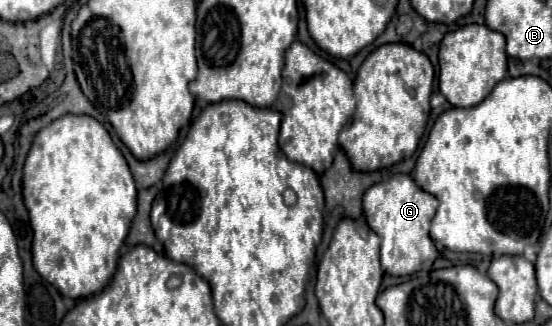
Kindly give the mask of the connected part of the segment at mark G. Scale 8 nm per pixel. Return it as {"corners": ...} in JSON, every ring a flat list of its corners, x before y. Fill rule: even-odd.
{"corners":[[395,174,385,182,371,186,363,194,363,214,369,228,381,238,381,268,389,276,409,276,419,270,431,268,437,258,433,240,429,240,429,224,437,200,417,188,409,174]]}

